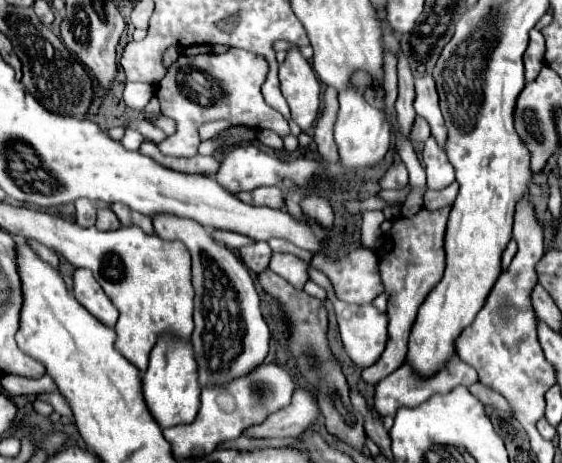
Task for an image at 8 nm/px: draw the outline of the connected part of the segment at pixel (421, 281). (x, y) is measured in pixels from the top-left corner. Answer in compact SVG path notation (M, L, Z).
M441 208L437 212L421 210L413 218L393 220L393 228L385 234L385 244L383 248L379 248L377 256L379 256L379 268L381 268L385 292L389 294L389 306L387 306L389 340L379 360L373 366L363 368L361 372L361 378L371 386L377 386L383 378L387 378L391 372L395 372L405 362L407 338L415 322L417 308L423 304L431 288L435 288L443 276L443 268L445 268L443 238L445 238L447 218L449 218L449 208Z

